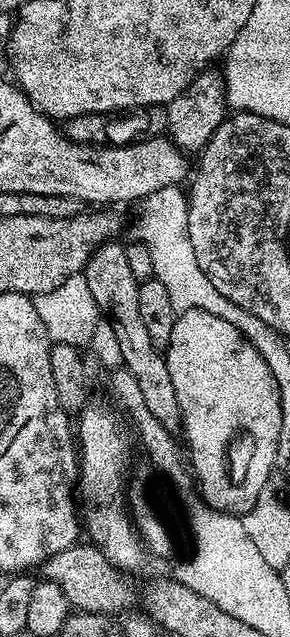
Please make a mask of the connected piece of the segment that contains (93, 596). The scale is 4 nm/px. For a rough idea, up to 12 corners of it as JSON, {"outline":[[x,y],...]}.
{"outline":[[97,545],[44,562],[76,611],[116,615],[132,601],[127,576]]}

